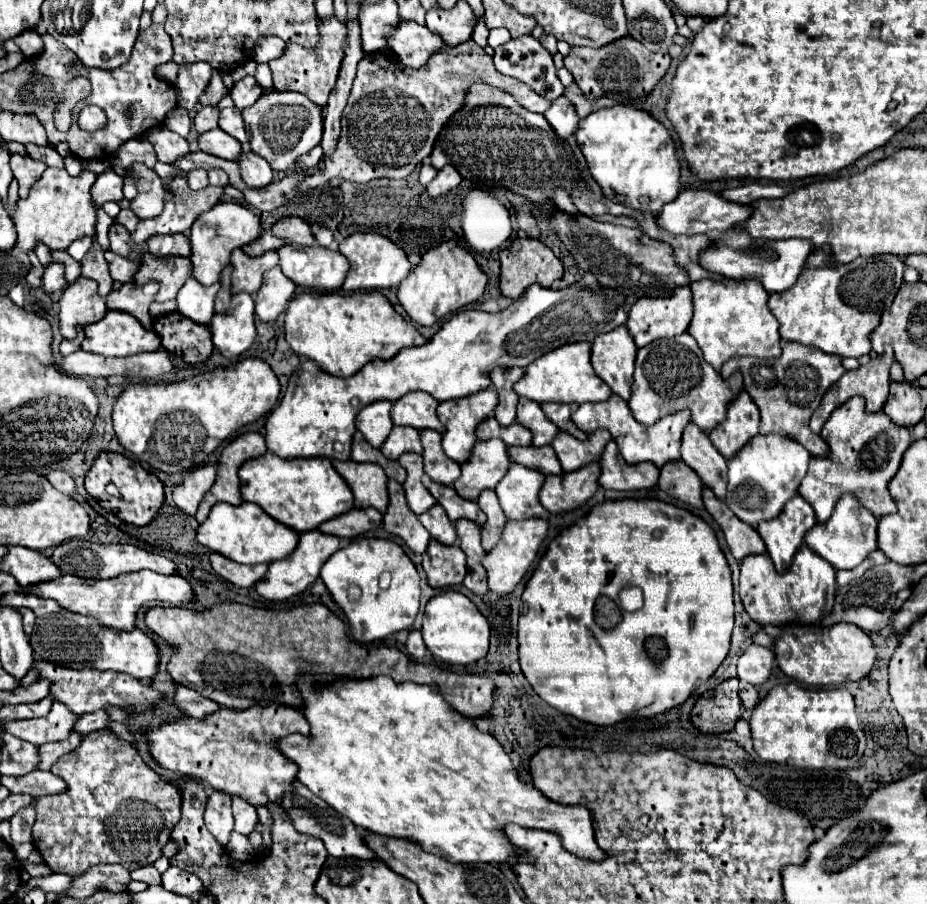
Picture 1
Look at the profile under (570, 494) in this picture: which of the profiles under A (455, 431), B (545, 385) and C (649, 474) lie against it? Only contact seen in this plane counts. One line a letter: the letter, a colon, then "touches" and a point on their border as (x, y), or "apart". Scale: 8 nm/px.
A: apart
B: apart
C: touches (599, 474)

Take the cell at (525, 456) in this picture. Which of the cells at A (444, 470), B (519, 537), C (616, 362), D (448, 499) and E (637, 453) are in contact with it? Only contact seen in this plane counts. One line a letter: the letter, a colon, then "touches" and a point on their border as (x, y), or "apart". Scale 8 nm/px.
A: apart
B: apart
C: apart
D: apart
E: apart

